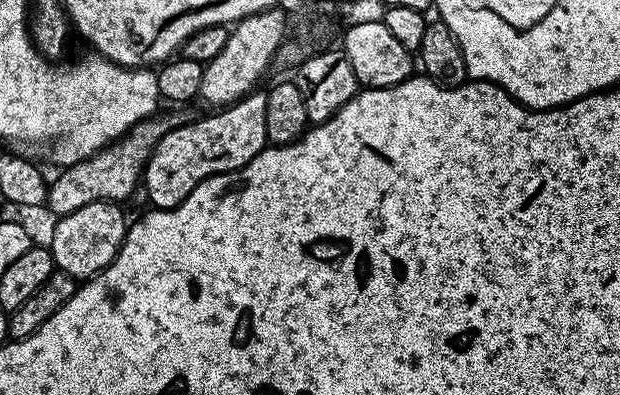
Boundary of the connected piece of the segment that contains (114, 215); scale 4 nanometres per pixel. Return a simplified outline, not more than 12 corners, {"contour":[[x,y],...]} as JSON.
{"contour":[[91,202],[60,217],[56,271],[91,280],[125,241],[124,207]]}

